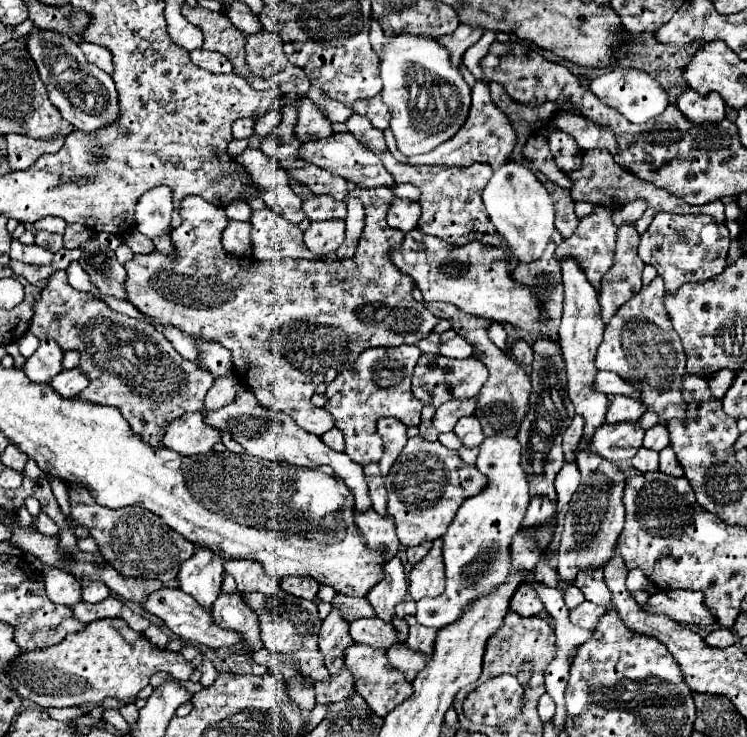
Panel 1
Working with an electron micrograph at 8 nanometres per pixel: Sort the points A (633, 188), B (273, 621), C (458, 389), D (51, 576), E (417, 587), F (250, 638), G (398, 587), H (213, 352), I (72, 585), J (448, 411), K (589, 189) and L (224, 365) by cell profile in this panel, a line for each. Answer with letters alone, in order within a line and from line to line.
A K
B
C
D I
E
F
G
H L
J

